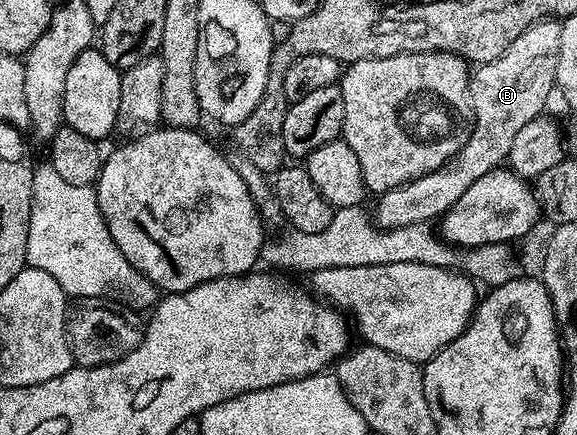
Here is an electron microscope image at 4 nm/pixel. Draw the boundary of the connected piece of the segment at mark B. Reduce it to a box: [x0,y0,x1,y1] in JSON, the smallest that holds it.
[376,17,561,229]

